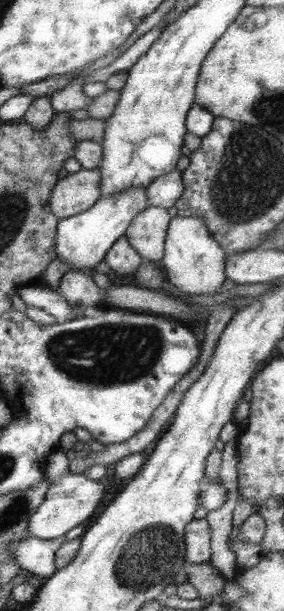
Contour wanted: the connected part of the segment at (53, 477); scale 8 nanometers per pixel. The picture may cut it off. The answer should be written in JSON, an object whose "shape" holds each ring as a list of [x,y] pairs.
{"shape":[[[58,449],[50,453],[48,458],[45,459],[44,478],[48,482],[49,491],[46,492],[44,503],[29,519],[30,538],[43,541],[62,540],[66,532],[88,520],[88,516],[96,510],[96,506],[102,498],[102,486],[98,481],[85,477],[83,473],[68,473],[67,468],[67,459],[64,453]]]}

